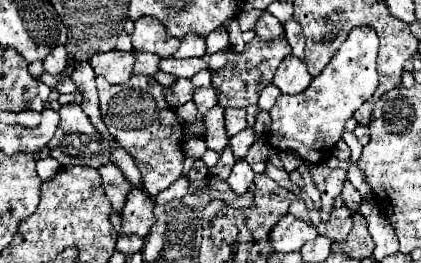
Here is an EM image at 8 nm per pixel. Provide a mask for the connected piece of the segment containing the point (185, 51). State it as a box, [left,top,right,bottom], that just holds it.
[173,32,205,58]

